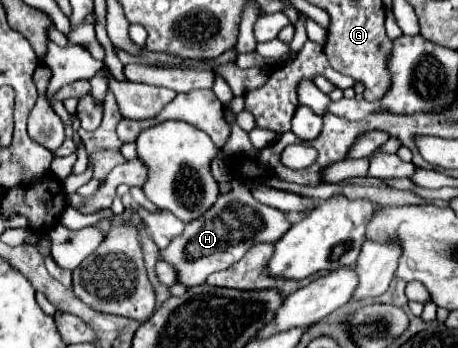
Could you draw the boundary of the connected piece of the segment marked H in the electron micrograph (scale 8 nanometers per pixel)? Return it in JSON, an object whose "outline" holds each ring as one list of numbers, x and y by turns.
{"outline":[[235,178,231,186,233,190,229,194,219,196,203,216,185,226,185,232,179,238,173,238,167,250,161,250,161,258,179,270,179,282,187,286,203,284,209,274,225,270,227,266,239,262,239,258,243,258,251,246,263,242,273,244,291,228,285,212,265,206,251,196,245,178]]}

